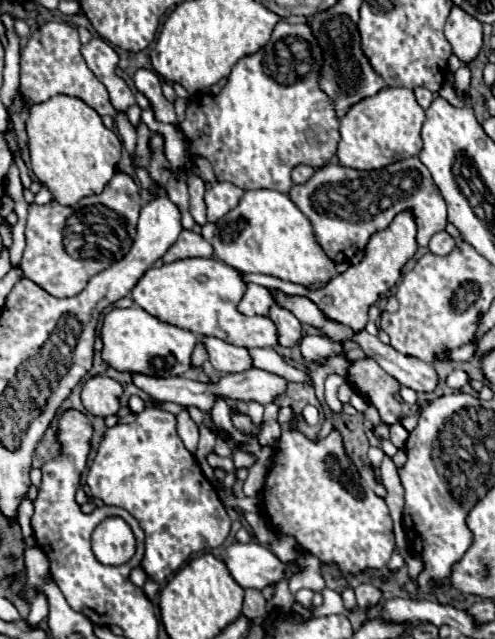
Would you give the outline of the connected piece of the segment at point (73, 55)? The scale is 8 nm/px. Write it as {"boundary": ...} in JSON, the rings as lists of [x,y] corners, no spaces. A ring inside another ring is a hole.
{"boundary":[[[51,21],[51,23],[45,23],[43,27],[39,27],[33,33],[29,43],[21,51],[21,93],[23,93],[23,97],[31,99],[33,103],[43,103],[49,97],[53,97],[57,93],[63,93],[63,95],[71,95],[71,97],[83,99],[101,117],[103,115],[111,115],[115,119],[115,123],[117,123],[123,147],[127,149],[129,157],[133,159],[137,133],[131,127],[127,115],[115,111],[115,107],[109,101],[109,93],[107,93],[105,85],[87,67],[87,63],[85,63],[85,59],[81,55],[81,43],[79,43],[79,35],[77,35],[75,27],[71,27],[67,23],[53,23]]]}

